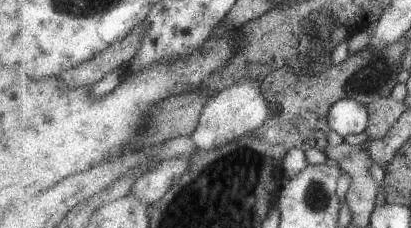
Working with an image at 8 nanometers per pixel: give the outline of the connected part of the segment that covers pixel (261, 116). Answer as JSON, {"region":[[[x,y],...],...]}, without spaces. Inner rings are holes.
{"region":[[[244,78],[244,80],[236,82],[234,86],[219,91],[204,106],[200,126],[194,134],[191,134],[198,149],[216,150],[216,148],[222,148],[234,139],[258,130],[266,122],[270,109],[264,96],[262,96],[260,85],[256,86],[256,81],[254,78]]]}

